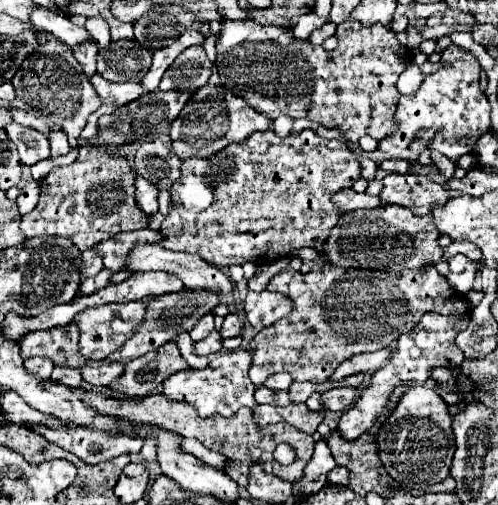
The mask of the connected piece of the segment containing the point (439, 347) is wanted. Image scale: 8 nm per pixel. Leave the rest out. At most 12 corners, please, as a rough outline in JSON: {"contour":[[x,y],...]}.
{"contour":[[426,313],[402,333],[338,431],[352,441],[384,411],[398,383],[458,367],[456,335],[470,313]]}

